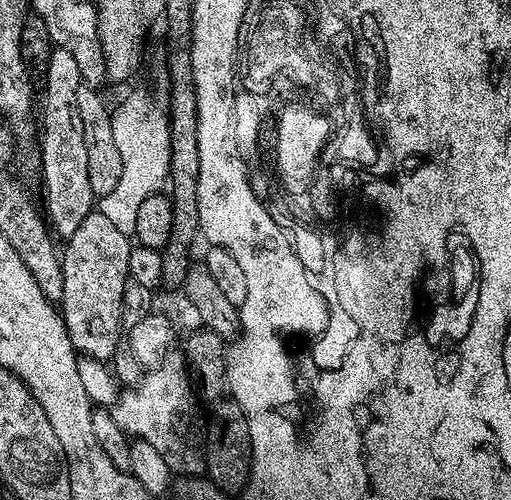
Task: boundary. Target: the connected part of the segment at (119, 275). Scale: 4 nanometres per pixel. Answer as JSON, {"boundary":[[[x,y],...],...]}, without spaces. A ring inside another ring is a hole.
{"boundary":[[[94,210],[82,220],[74,234],[67,237],[65,244],[67,246],[63,248],[61,255],[63,290],[60,295],[60,312],[70,334],[72,346],[85,357],[101,362],[109,361],[118,346],[119,336],[120,339],[122,336],[122,304],[125,282],[129,278],[131,239],[115,229],[115,225],[104,214]]]}

